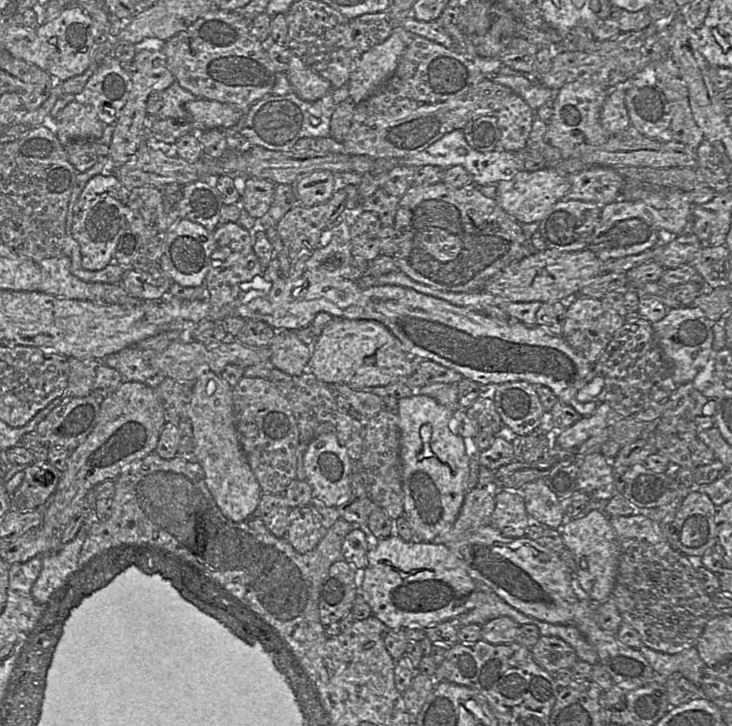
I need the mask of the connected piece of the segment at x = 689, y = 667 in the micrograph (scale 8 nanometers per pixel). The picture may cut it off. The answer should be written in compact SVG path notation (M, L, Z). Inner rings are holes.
M642 645L639 650L662 679L667 679L673 675L682 675L700 687L706 665L696 647L685 649L676 654L658 652L645 645Z

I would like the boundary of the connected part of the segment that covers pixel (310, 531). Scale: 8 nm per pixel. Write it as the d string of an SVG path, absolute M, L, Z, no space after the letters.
M311 506L290 509L287 539L299 553L311 552L320 542L324 529Z

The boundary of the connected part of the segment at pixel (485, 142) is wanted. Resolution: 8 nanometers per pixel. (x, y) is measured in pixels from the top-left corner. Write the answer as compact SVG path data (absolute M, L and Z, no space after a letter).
M485 116L469 120L463 127L466 142L477 151L502 151L498 119Z

